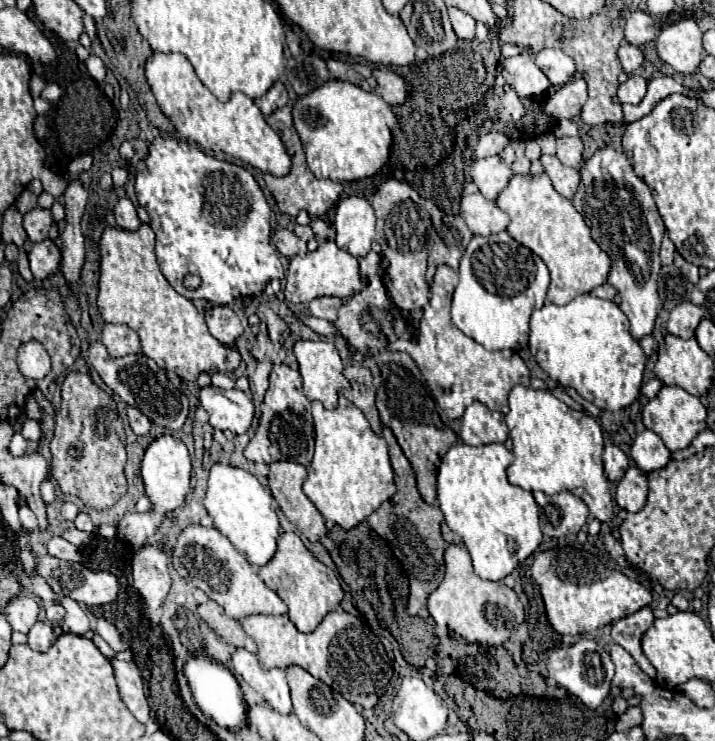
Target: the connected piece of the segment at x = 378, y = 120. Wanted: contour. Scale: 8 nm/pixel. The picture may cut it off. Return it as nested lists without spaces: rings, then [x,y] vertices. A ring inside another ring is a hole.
[[[330,79],[308,95],[300,95],[292,105],[294,129],[298,131],[310,171],[318,179],[354,181],[374,175],[390,156],[392,129],[398,125],[390,105],[374,91],[364,91],[354,83]]]

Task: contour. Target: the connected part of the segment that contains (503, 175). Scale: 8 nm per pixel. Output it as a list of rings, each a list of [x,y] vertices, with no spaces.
[[[494,155],[494,157],[476,159],[472,163],[470,177],[478,185],[480,193],[486,199],[494,201],[498,197],[498,193],[508,185],[508,181],[512,177],[512,171],[498,155]]]

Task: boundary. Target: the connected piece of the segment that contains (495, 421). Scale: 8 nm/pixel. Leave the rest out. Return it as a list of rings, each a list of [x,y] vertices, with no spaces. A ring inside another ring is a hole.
[[[472,403],[462,415],[460,437],[466,445],[486,445],[504,443],[508,437],[508,427],[500,411],[488,409],[484,403]]]

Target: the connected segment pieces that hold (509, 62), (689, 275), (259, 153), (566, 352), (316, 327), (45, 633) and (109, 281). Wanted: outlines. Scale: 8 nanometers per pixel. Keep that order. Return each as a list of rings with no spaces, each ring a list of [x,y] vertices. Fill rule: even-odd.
[[[516,55],[506,59],[504,69],[510,73],[512,87],[520,97],[540,95],[550,87],[548,77],[528,55]]]
[[[676,253],[676,255],[674,255],[674,265],[682,271],[682,275],[684,275],[688,281],[698,283],[698,267],[696,267],[696,265],[692,265],[692,263],[686,263],[686,261],[682,259],[682,255],[680,255],[680,253]]]
[[[152,53],[146,61],[148,85],[168,119],[172,119],[176,131],[200,146],[207,153],[226,153],[234,159],[250,163],[252,167],[272,173],[286,175],[290,171],[290,157],[280,141],[280,135],[268,127],[264,115],[250,97],[236,91],[226,103],[218,101],[196,77],[190,61],[180,53]]]
[[[586,293],[578,295],[562,307],[554,303],[544,303],[544,307],[534,311],[530,317],[530,353],[536,357],[538,365],[550,375],[552,381],[562,383],[564,387],[574,387],[580,397],[592,401],[602,411],[620,411],[632,405],[632,401],[640,395],[646,355],[640,341],[630,333],[628,317],[614,301]]]
[[[296,314],[296,317],[318,334],[330,337],[336,336],[333,324],[329,321],[318,319],[313,316],[306,316],[305,314]]]
[[[38,621],[28,633],[28,647],[38,653],[48,651],[54,641],[56,641],[56,637],[54,637],[52,625],[48,621]]]
[[[142,225],[138,231],[126,231],[118,227],[106,227],[100,237],[100,293],[98,293],[98,311],[106,323],[124,323],[134,329],[140,337],[140,349],[146,357],[154,359],[158,367],[178,373],[184,381],[197,381],[204,371],[234,371],[240,365],[240,353],[236,349],[224,347],[216,341],[204,323],[204,317],[198,313],[192,301],[178,295],[164,275],[158,269],[154,255],[154,231],[150,225]]]

